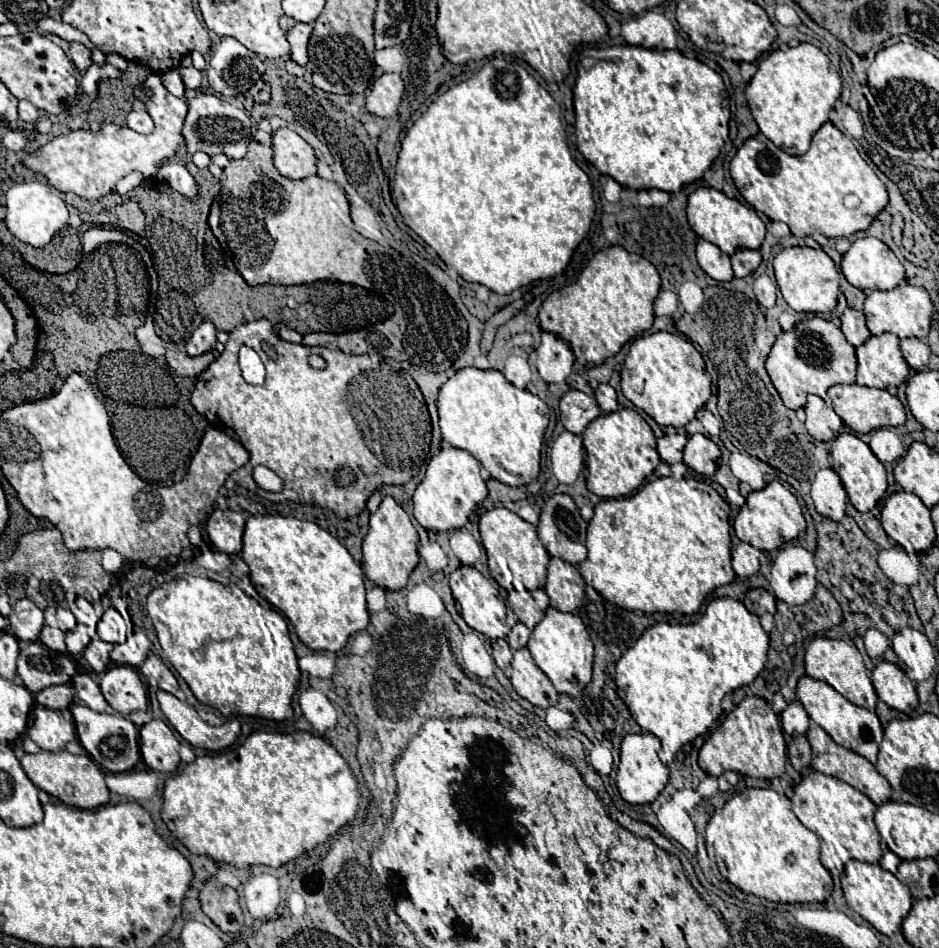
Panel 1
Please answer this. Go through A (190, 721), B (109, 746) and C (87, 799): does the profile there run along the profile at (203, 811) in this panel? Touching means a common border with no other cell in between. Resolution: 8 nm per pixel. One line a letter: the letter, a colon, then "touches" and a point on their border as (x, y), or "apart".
A: touches (223, 749)
B: apart
C: apart

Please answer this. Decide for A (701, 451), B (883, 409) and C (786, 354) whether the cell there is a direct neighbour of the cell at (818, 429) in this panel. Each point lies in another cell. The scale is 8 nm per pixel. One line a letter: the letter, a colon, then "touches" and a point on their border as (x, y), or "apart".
A: apart
B: touches (834, 411)
C: touches (812, 394)

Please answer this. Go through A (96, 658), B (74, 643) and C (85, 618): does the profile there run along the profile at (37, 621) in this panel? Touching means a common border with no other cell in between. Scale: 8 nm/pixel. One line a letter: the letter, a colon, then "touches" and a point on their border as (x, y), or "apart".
A: apart
B: apart
C: apart

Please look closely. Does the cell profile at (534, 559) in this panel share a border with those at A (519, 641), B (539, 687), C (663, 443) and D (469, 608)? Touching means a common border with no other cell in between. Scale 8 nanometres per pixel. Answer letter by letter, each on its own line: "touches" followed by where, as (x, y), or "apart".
A: apart
B: apart
C: apart
D: touches (494, 582)

